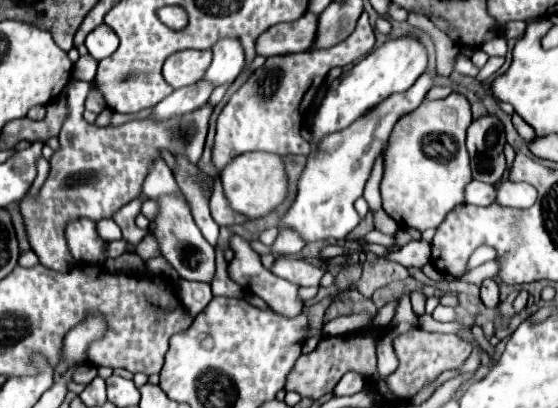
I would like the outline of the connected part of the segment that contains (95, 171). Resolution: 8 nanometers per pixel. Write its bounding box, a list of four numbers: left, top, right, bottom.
[20,80,212,272]

